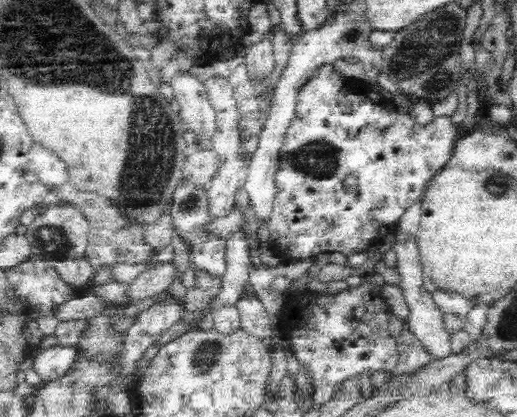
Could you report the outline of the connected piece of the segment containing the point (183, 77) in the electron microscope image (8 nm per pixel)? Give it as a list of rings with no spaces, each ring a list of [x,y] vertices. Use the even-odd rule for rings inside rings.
[[[187,70],[177,72],[171,77],[170,84],[174,98],[180,103],[185,128],[192,129],[202,139],[197,148],[211,147],[212,137],[217,132],[216,112],[209,100],[206,84]]]

